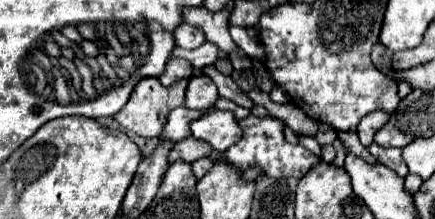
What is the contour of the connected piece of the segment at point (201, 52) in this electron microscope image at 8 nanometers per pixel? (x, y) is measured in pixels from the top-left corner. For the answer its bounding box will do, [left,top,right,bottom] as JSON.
[171,43,217,69]

